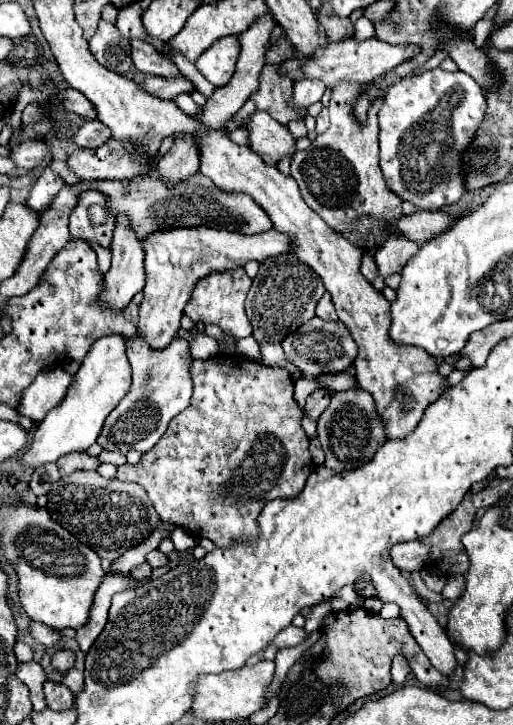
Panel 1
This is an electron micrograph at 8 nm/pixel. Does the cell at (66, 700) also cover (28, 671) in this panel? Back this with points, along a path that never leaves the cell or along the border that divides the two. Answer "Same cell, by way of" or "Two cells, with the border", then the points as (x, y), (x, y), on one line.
Two cells, with the border (47, 707), (44, 700), (43, 685), (48, 678)

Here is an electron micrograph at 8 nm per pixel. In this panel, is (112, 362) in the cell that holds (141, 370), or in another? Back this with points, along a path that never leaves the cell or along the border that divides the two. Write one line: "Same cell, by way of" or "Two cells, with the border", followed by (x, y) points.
Two cells, with the border (96, 440), (100, 435), (108, 414), (111, 414), (112, 410), (118, 406), (120, 400), (128, 393), (131, 386), (131, 364), (127, 357), (129, 339)

